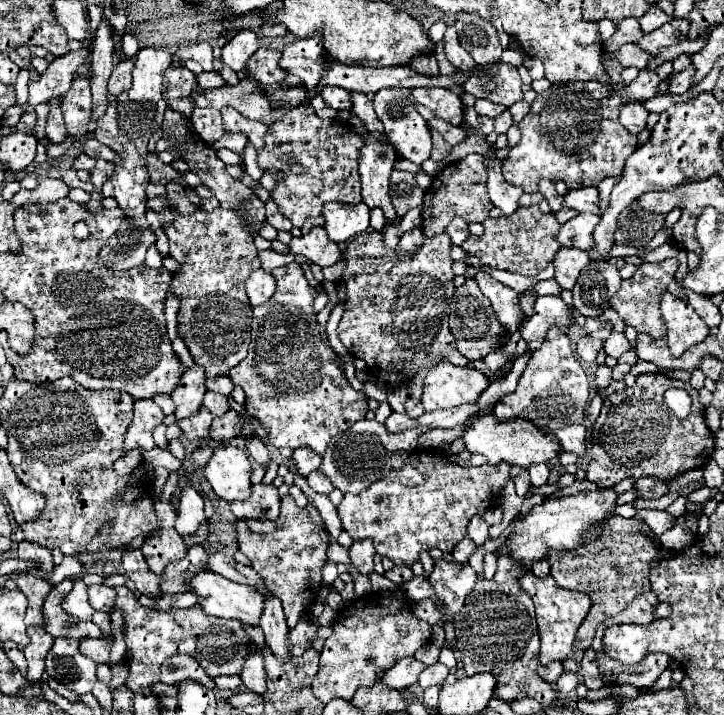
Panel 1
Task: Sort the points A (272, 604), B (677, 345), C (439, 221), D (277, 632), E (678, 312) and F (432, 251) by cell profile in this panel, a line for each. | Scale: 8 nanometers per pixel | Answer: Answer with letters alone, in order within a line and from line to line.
A D
B E
C
F

